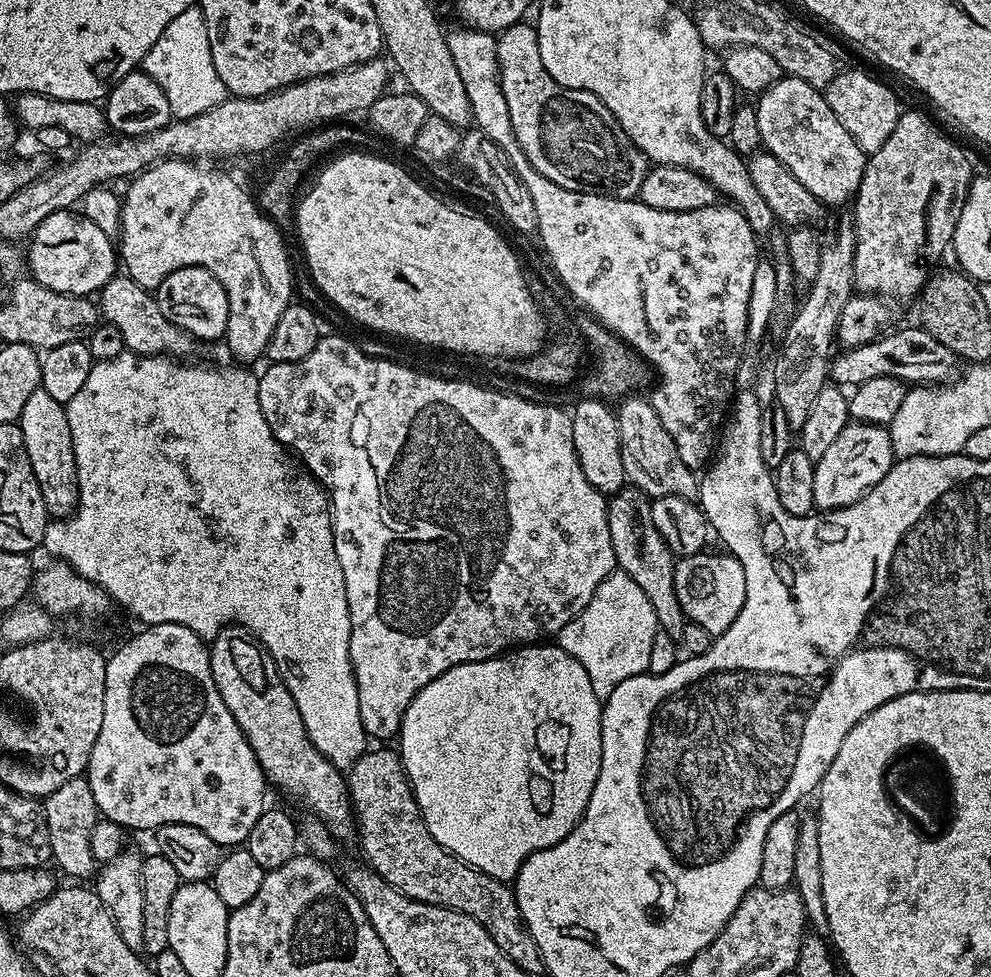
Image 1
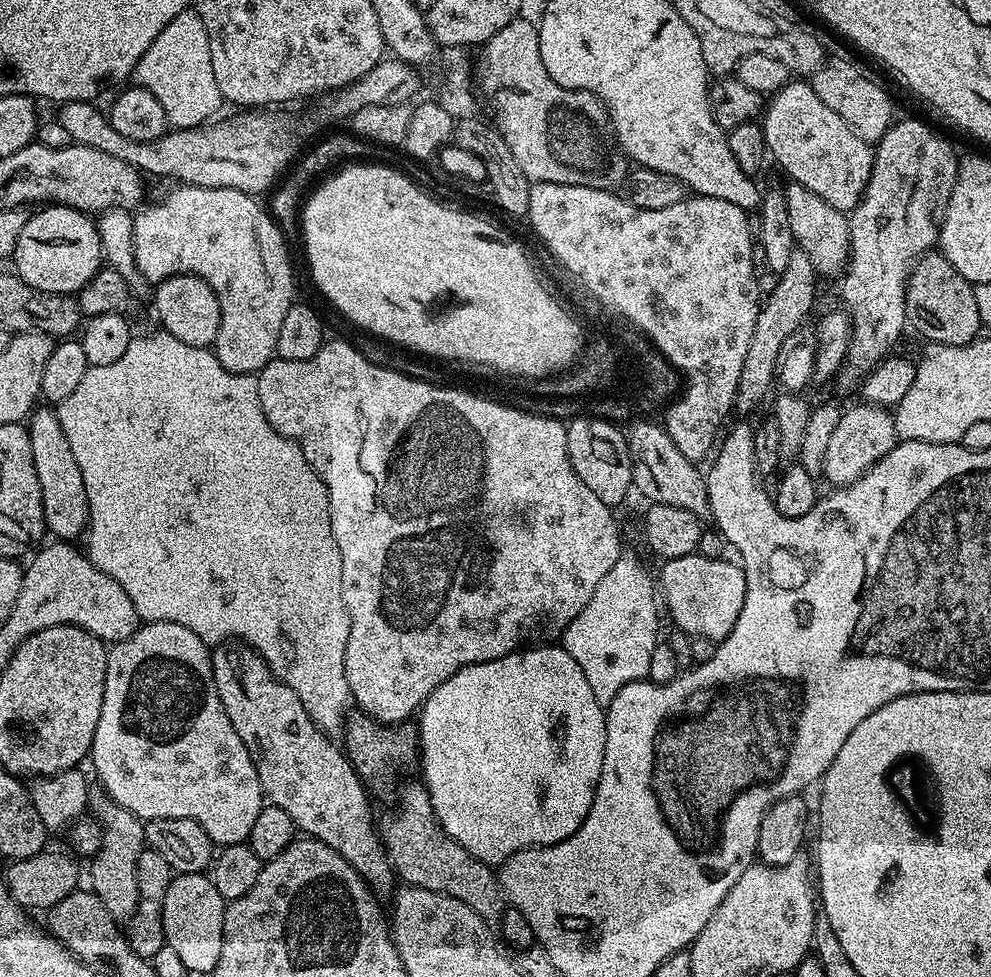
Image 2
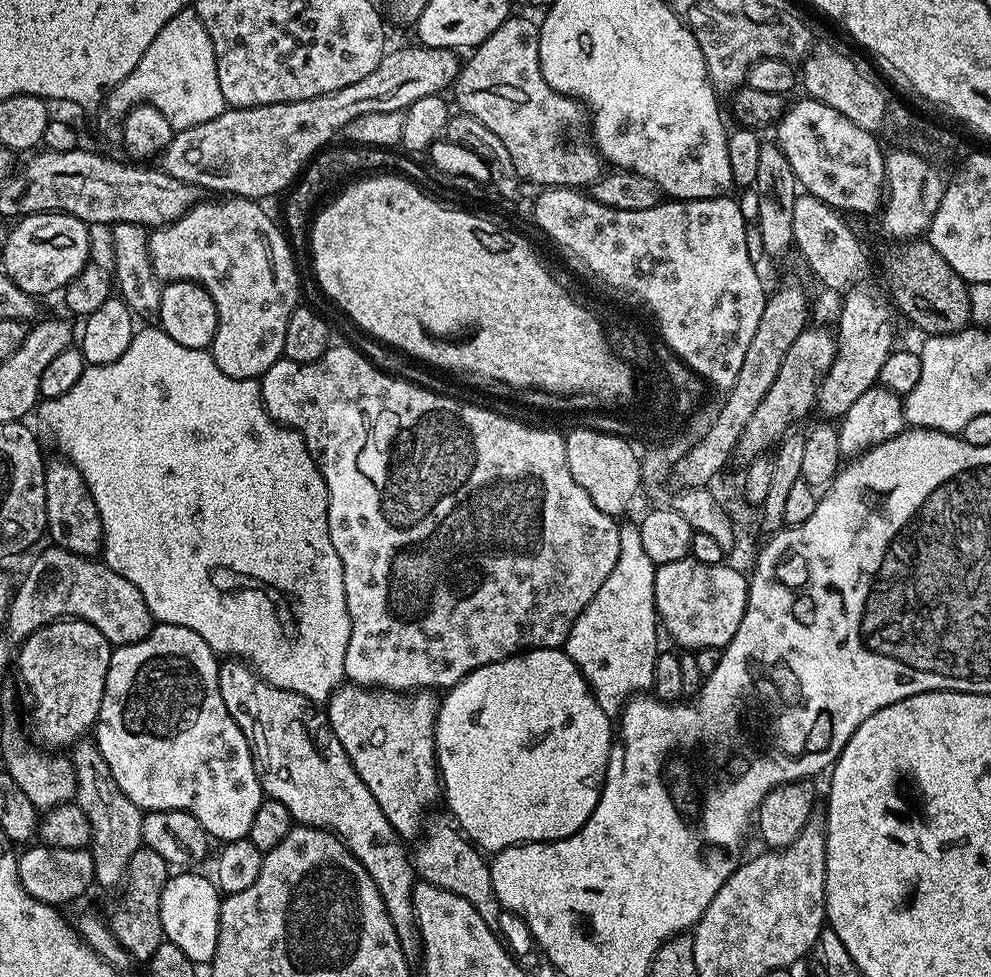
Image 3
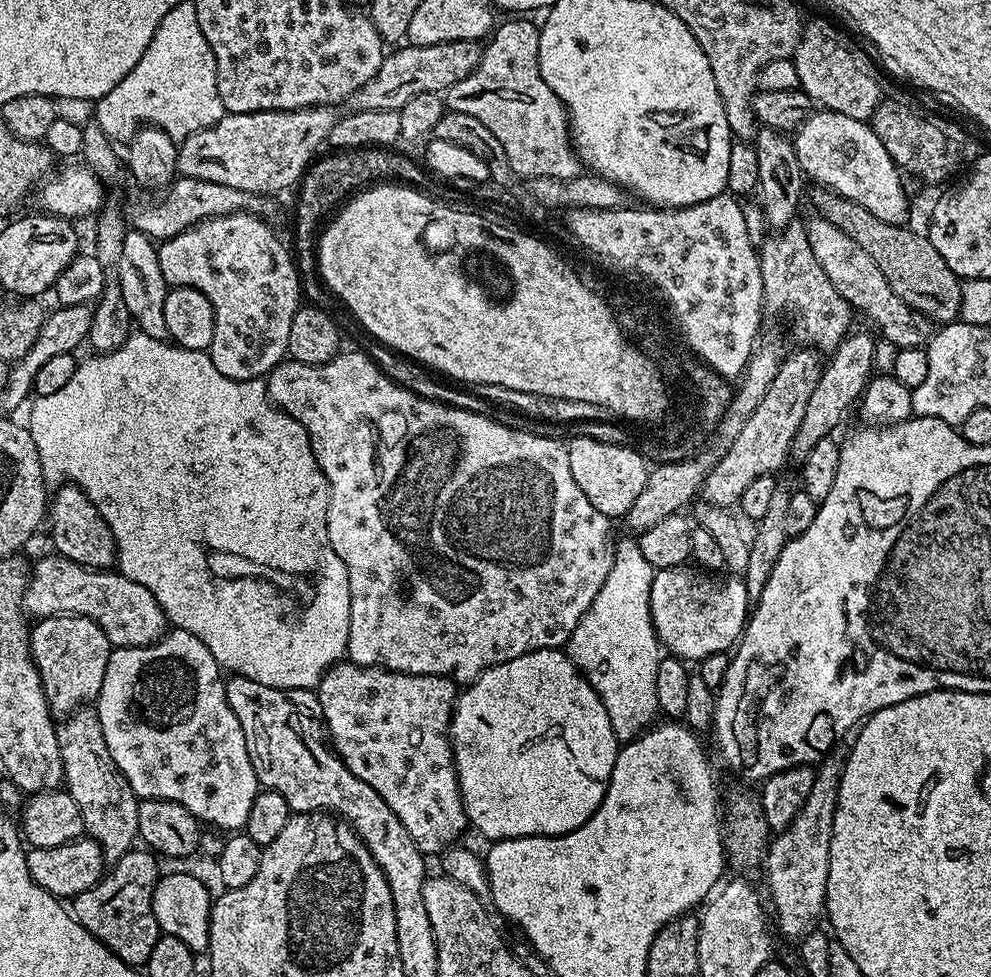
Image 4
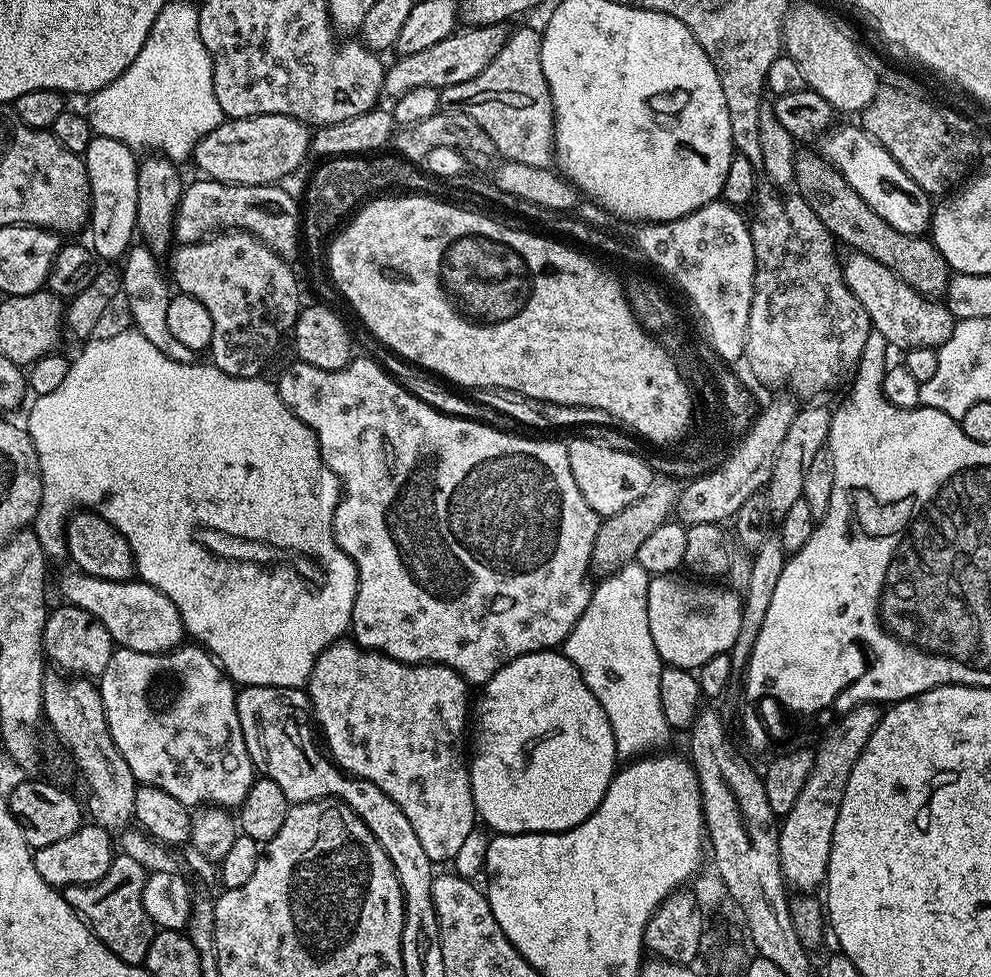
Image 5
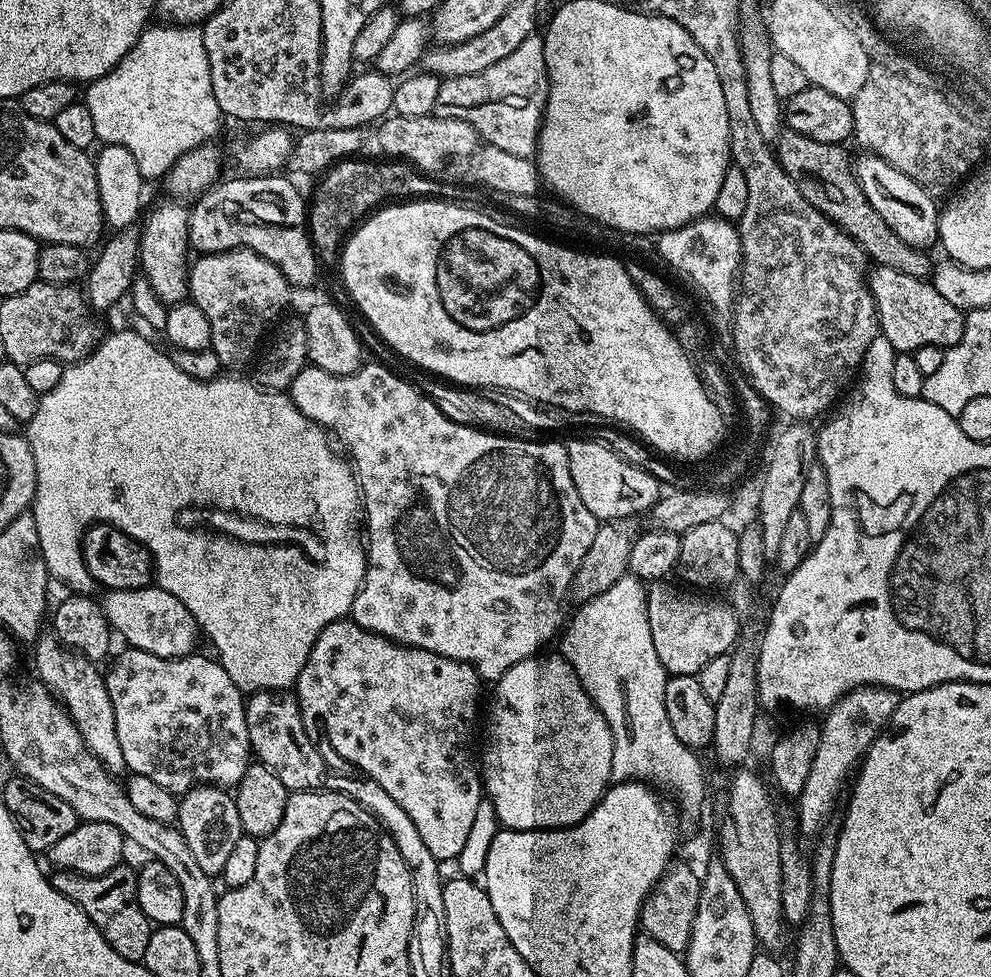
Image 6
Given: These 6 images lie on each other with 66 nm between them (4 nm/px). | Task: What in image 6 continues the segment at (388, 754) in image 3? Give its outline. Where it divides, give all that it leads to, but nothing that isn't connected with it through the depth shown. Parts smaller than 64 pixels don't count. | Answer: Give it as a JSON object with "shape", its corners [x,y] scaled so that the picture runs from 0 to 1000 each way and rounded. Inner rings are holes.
{"shape":[[[354,633],[338,635],[336,639],[331,639],[329,645],[325,645],[325,649],[321,649],[321,657],[317,657],[317,661],[313,665],[313,673],[309,673],[309,682],[305,682],[305,686],[301,690],[297,701],[299,714],[303,719],[303,732],[307,735],[308,742],[315,743],[315,740],[320,737],[323,740],[323,745],[327,748],[327,753],[331,756],[331,762],[344,774],[347,778],[352,778],[359,786],[364,786],[366,793],[370,797],[381,800],[381,805],[385,805],[385,809],[390,809],[390,813],[394,813],[394,817],[398,817],[398,821],[402,821],[402,825],[406,825],[406,829],[410,829],[410,833],[414,833],[414,841],[418,841],[418,845],[422,849],[422,855],[426,857],[426,862],[430,862],[430,866],[434,870],[434,874],[438,874],[438,878],[445,882],[456,880],[459,876],[464,876],[468,872],[468,867],[472,864],[472,859],[476,856],[476,851],[480,847],[480,834],[484,831],[484,815],[486,819],[486,790],[482,785],[482,774],[476,771],[476,760],[480,757],[480,732],[484,729],[484,703],[486,697],[484,691],[474,683],[470,678],[462,678],[458,673],[446,673],[446,669],[438,669],[434,665],[426,665],[425,663],[412,663],[409,659],[399,659],[397,655],[391,655],[387,651],[377,649],[373,645],[369,645],[365,641],[361,641]]]}

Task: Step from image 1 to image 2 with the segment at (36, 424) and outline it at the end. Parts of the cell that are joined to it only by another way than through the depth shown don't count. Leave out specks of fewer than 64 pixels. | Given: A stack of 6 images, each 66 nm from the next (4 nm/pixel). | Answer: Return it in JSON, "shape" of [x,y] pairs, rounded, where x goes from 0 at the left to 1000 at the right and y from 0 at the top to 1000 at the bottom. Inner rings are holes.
{"shape":[[[40,416],[27,427],[26,437],[30,448],[30,465],[34,465],[34,481],[38,481],[38,497],[42,502],[42,522],[44,538],[52,545],[58,554],[77,555],[89,542],[91,530],[91,514],[87,510],[87,493],[83,493],[83,481],[79,481],[79,472],[71,462],[71,452],[67,452],[67,443],[63,440],[63,432],[59,432],[55,421],[48,416]]]}

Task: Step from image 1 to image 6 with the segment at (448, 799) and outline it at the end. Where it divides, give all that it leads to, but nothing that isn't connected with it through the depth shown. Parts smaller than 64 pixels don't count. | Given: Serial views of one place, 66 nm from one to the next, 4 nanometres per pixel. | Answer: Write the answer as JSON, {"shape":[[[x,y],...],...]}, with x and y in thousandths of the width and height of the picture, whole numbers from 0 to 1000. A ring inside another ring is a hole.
{"shape":[[[542,669],[515,682],[511,690],[507,690],[499,701],[501,709],[496,712],[496,738],[492,741],[492,767],[486,770],[486,807],[496,818],[496,827],[501,835],[506,839],[509,847],[518,847],[520,852],[539,852],[547,847],[574,847],[591,838],[601,827],[601,822],[609,816],[609,812],[616,806],[618,798],[618,748],[612,739],[609,732],[603,727],[603,723],[591,710],[587,698],[581,687],[564,669],[549,671]]]}

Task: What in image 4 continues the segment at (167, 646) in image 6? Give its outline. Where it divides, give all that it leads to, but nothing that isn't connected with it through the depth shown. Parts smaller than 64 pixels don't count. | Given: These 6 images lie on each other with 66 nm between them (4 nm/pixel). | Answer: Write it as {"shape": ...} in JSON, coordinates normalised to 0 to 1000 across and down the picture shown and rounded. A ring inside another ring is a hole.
{"shape":[[[60,567],[33,576],[24,609],[25,625],[34,633],[52,629],[89,632],[104,646],[114,662],[145,663],[162,654],[170,638],[160,616],[145,600],[117,583],[84,580]]]}

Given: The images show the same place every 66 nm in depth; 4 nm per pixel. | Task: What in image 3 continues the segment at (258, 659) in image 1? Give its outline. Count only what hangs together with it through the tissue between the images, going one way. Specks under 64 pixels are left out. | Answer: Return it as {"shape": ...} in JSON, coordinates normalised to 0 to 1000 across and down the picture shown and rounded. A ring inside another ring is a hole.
{"shape":[[[230,673],[223,679],[220,698],[224,706],[224,719],[228,719],[228,727],[232,727],[236,739],[240,739],[244,751],[250,757],[263,812],[271,819],[285,821],[285,825],[293,829],[300,844],[329,847],[342,860],[346,860],[353,874],[357,874],[357,878],[365,882],[373,899],[377,899],[377,907],[381,907],[381,915],[385,915],[408,977],[413,981],[423,980],[426,974],[424,951],[420,949],[416,926],[416,908],[422,904],[417,877],[413,869],[412,872],[408,869],[409,861],[400,853],[398,845],[394,845],[394,837],[385,833],[385,825],[381,825],[377,813],[369,809],[369,800],[361,796],[353,776],[349,776],[349,768],[345,768],[345,759],[341,759],[337,747],[331,742],[330,732],[305,710],[269,700],[253,680],[241,673]]]}

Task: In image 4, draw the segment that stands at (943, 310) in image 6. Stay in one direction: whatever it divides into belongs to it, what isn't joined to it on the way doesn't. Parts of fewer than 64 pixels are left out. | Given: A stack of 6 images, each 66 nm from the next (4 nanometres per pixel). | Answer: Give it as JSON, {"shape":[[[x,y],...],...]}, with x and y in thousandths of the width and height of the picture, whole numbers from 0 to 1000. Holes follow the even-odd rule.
{"shape":[[[826,219],[820,220],[820,225],[814,226],[813,232],[817,244],[817,256],[821,256],[821,264],[825,264],[825,272],[834,276],[834,285],[838,285],[842,297],[846,297],[846,301],[850,301],[852,308],[860,312],[865,320],[873,319],[884,331],[883,339],[885,341],[888,339],[901,352],[901,357],[926,356],[935,353],[942,340],[940,329],[934,327],[926,317],[914,313],[914,309],[910,309],[910,305],[906,305],[906,301],[898,297],[896,287],[890,280],[890,276],[882,272],[882,264],[878,264],[878,260],[874,260],[874,256],[870,256],[866,248],[861,248],[855,240],[850,240],[850,235],[846,235],[846,231],[834,227],[834,223],[829,223]]]}

